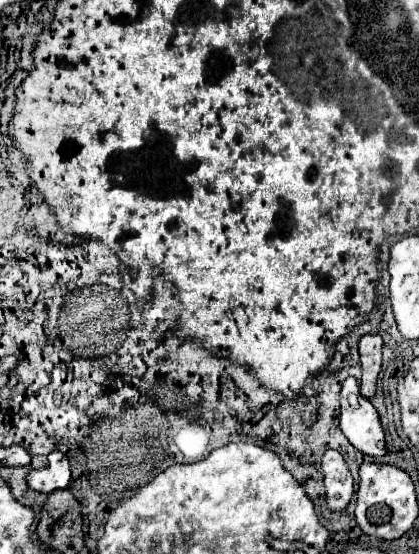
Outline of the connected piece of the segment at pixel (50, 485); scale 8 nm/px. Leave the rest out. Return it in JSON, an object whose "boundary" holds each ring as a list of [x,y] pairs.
{"boundary":[[[61,451],[49,453],[49,461],[43,469],[35,469],[27,475],[27,483],[31,489],[41,493],[53,493],[57,489],[67,489],[71,481],[69,459]]]}

